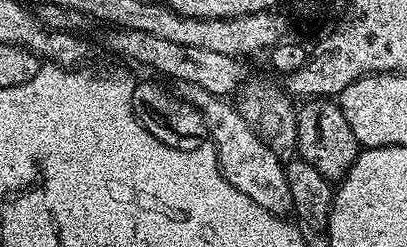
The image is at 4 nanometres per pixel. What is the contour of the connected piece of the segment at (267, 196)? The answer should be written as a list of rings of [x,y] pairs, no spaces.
[[[195,85],[185,86],[184,97],[194,108],[201,111],[202,118],[206,120],[208,141],[214,146],[218,156],[218,170],[222,172],[222,178],[232,183],[236,191],[248,195],[248,199],[260,203],[264,211],[279,215],[289,214],[293,203],[283,158],[275,155],[259,139],[256,130],[242,118],[242,114],[233,104],[229,105],[229,100],[212,95],[204,91],[204,87]]]

